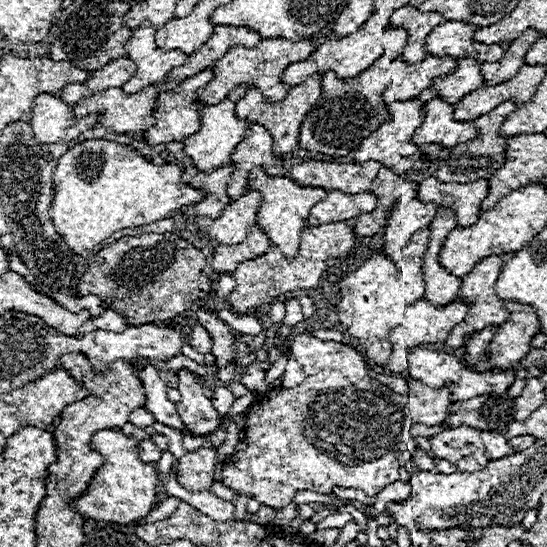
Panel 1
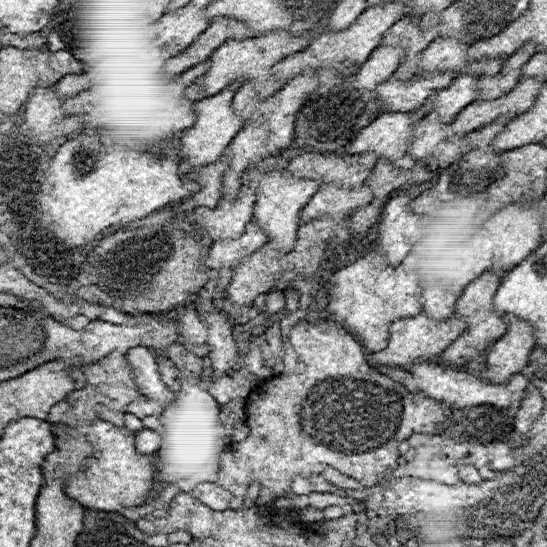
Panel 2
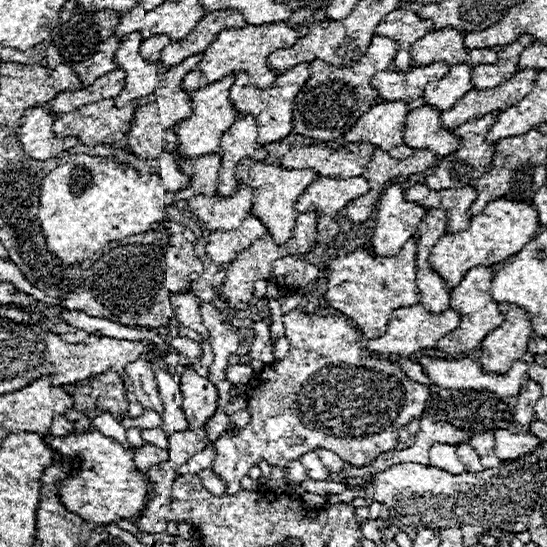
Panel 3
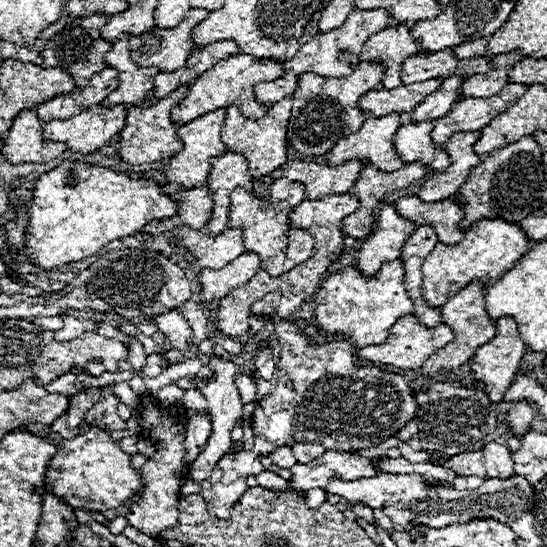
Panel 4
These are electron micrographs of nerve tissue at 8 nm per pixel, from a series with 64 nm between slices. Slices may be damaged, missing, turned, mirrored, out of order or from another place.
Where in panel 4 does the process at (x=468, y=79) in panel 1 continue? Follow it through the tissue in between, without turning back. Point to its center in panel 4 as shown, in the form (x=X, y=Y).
(x=436, y=105)

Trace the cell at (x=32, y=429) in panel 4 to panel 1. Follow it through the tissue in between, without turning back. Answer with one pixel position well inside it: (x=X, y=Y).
(x=125, y=490)

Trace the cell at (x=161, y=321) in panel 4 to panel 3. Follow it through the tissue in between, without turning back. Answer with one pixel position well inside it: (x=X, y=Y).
(x=186, y=310)

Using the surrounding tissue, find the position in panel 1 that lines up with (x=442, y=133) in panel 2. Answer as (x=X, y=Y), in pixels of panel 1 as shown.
(x=441, y=123)

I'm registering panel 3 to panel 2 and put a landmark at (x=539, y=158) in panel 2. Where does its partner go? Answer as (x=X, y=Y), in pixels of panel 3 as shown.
(x=539, y=144)

